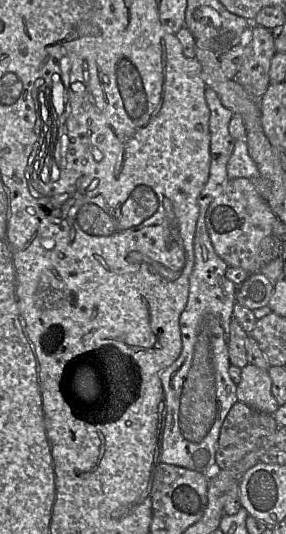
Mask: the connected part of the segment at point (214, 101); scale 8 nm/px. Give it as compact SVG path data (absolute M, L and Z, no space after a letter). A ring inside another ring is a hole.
M210 87L205 88L205 99L210 110L210 166L208 179L199 194L199 216L194 235L195 262L189 277L189 294L187 304L180 315L180 331L182 350L179 357L161 374L164 391L166 417L162 437L160 461L201 472L206 476L217 469L216 450L222 424L231 407L238 401L237 385L229 374L229 337L230 323L236 303L236 284L227 279L225 272L229 267L215 252L206 226L206 213L212 200L221 192L229 180L227 164L233 153L235 139L229 133L229 123L233 112L226 108L217 92Z

